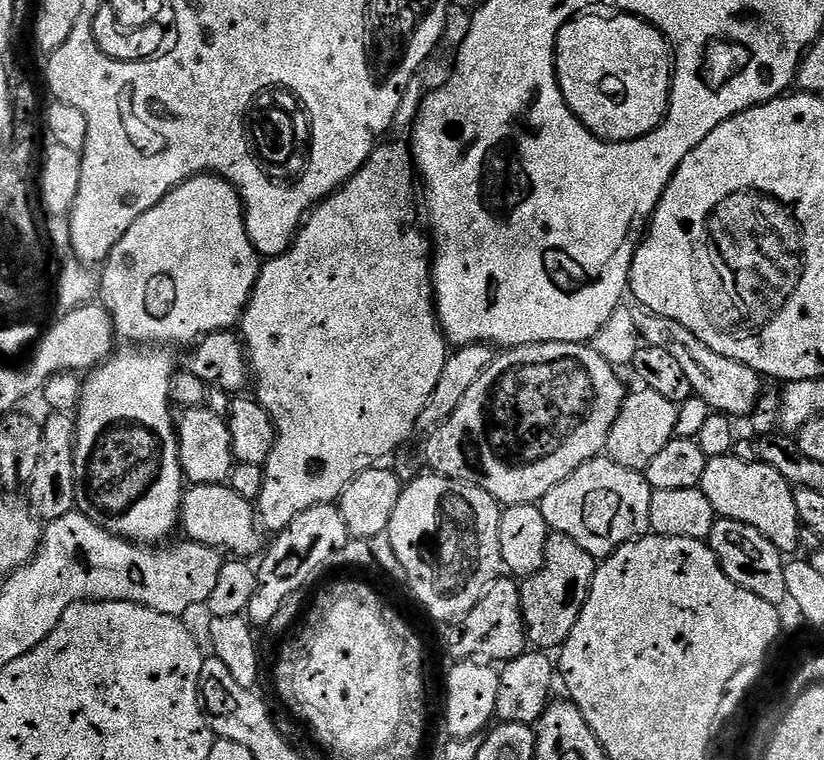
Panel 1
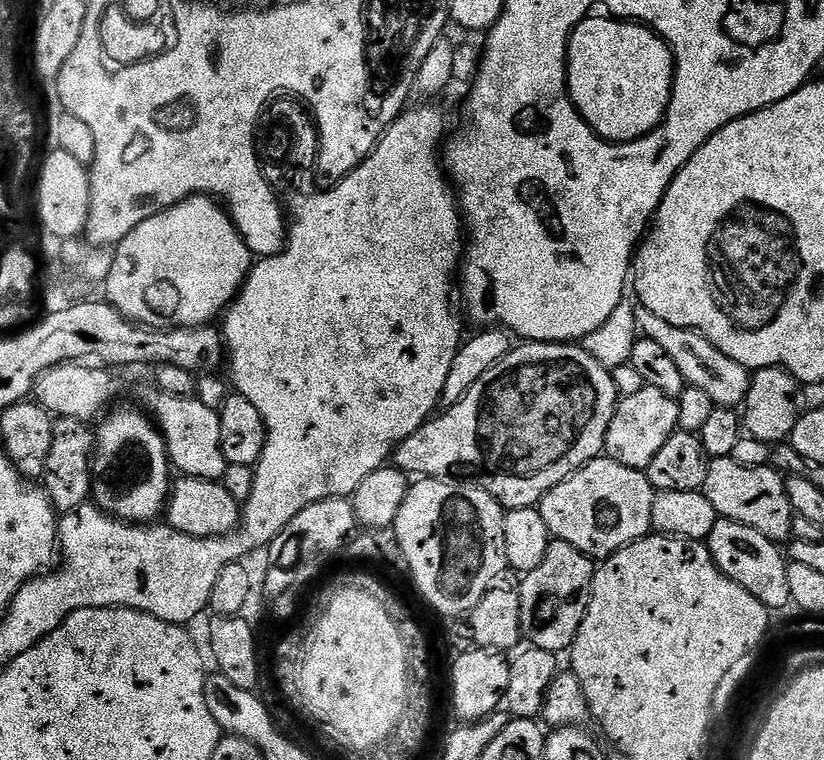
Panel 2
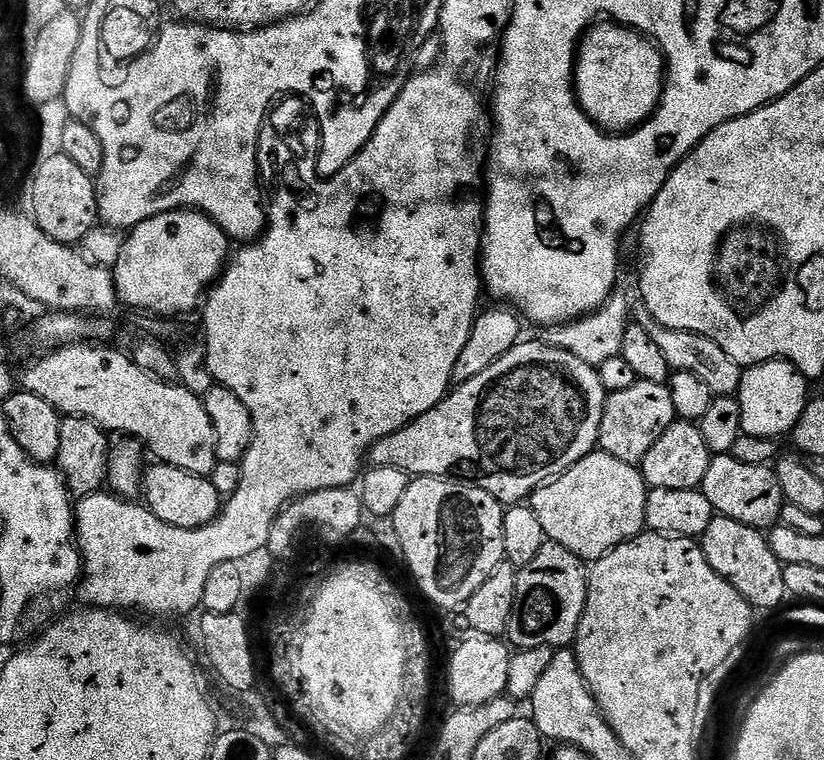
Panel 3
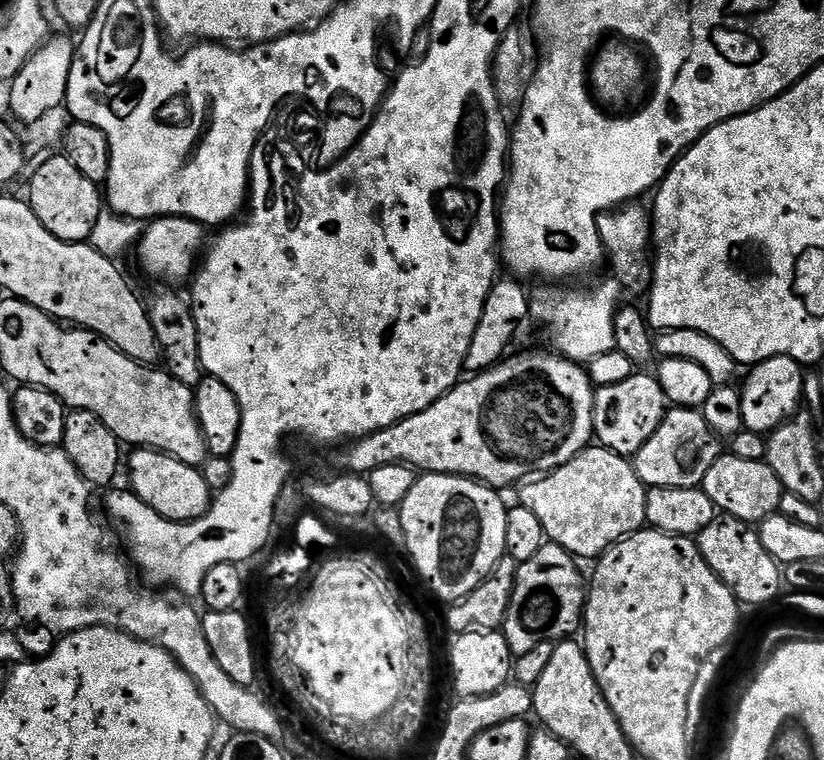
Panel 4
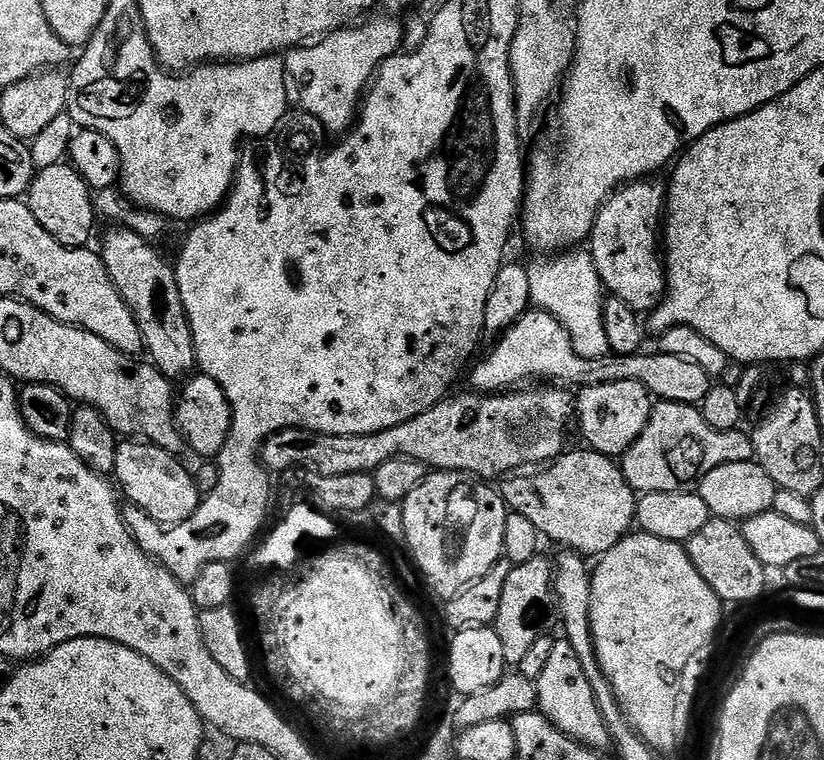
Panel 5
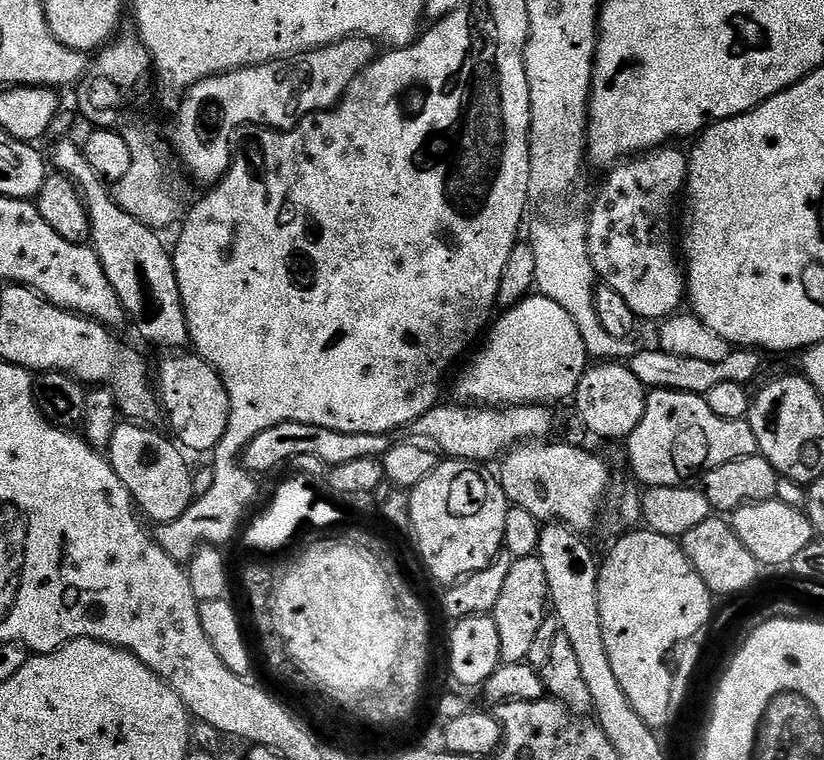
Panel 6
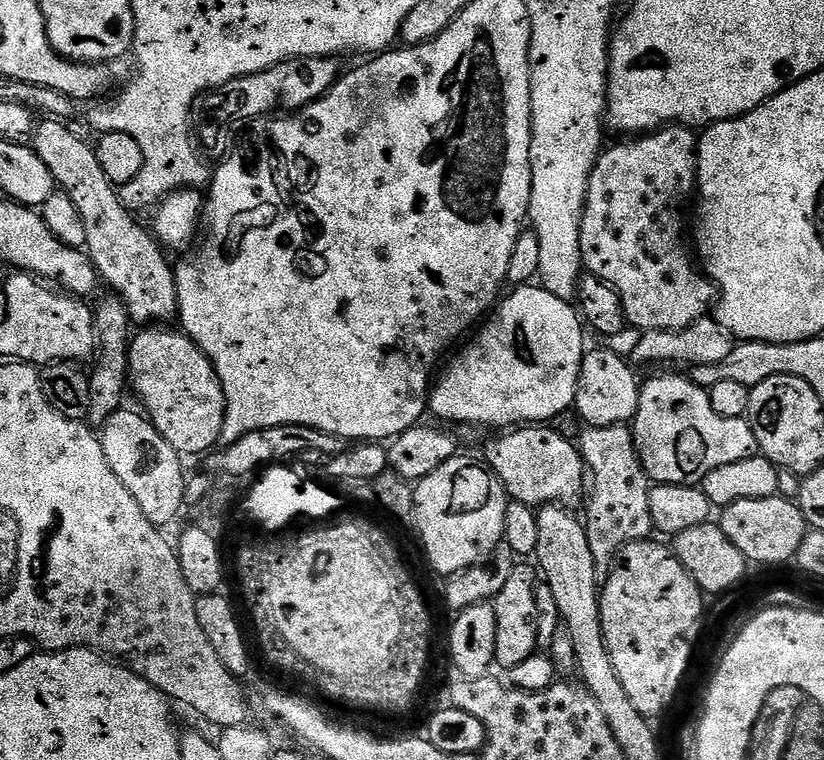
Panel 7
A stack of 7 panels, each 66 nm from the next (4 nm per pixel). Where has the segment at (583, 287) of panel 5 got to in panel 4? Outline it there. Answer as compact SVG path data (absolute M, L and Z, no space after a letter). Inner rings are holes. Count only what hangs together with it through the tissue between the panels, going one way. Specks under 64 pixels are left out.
M607 278L597 288L585 292L555 292L552 286L536 286L530 292L530 316L541 320L548 327L551 347L565 360L572 360L581 366L591 365L593 360L616 351L614 318L622 307L622 289L615 278Z

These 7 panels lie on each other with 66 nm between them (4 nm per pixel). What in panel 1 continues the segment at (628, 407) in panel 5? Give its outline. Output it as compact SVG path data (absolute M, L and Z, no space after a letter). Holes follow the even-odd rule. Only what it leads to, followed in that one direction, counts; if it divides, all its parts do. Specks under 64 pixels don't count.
M641 387L640 392L629 391L624 397L614 420L614 426L608 435L606 449L607 459L618 462L618 466L626 466L635 472L644 472L654 457L667 446L669 442L677 439L678 405L667 398L662 398L655 390Z

